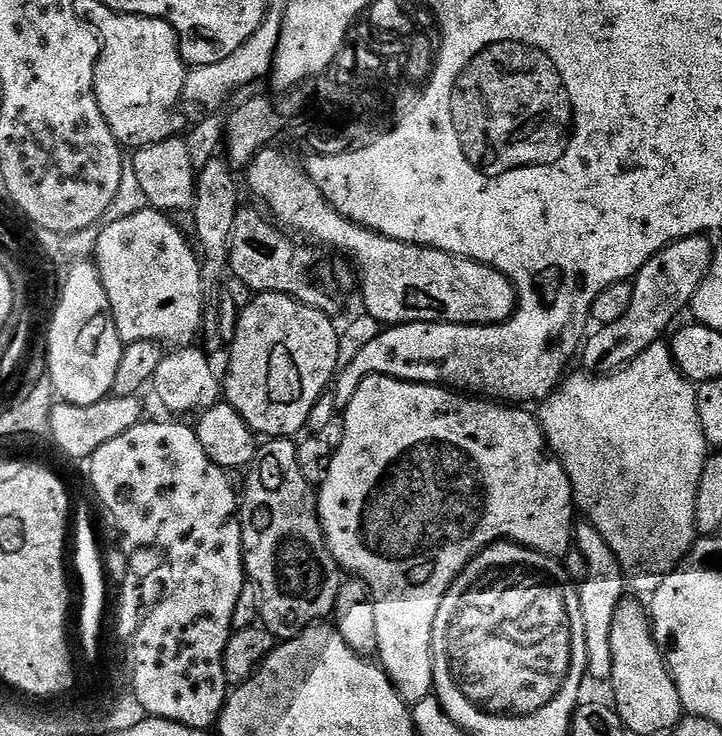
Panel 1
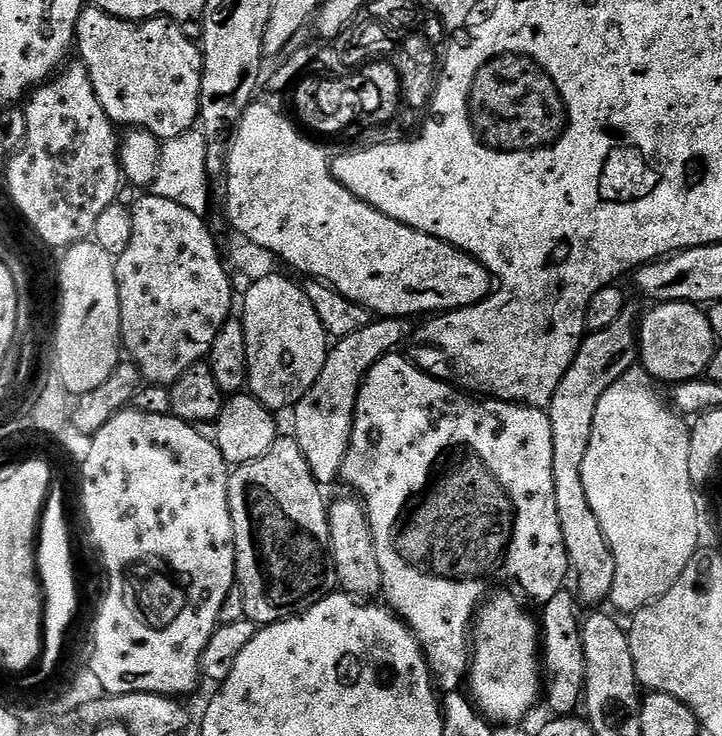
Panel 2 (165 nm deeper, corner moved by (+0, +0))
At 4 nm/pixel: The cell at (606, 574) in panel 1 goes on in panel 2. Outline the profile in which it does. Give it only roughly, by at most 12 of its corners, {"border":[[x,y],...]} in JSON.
{"border":[[638,316],[588,332],[546,409],[554,506],[579,603],[612,594],[614,554],[582,462],[598,398],[638,360]]}

